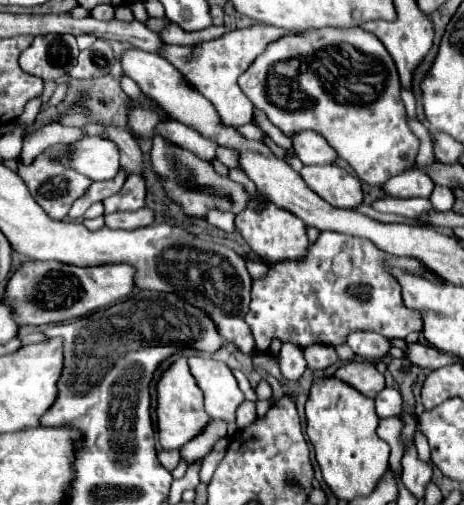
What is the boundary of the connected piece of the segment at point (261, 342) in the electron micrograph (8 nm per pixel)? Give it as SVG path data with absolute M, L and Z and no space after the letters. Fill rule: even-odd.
M321 232L303 260L269 266L269 272L263 278L253 280L251 306L245 316L255 338L253 356L265 354L273 338L279 338L281 344L291 342L299 348L309 348L313 344L345 344L347 336L357 330L379 332L389 340L405 338L409 332L421 332L421 316L403 306L401 286L385 270L387 262L405 270L423 270L423 274L427 272L429 276L435 276L413 258L383 254L371 240L337 232ZM339 252L349 254L353 264L351 274L345 278L331 272L331 262Z

